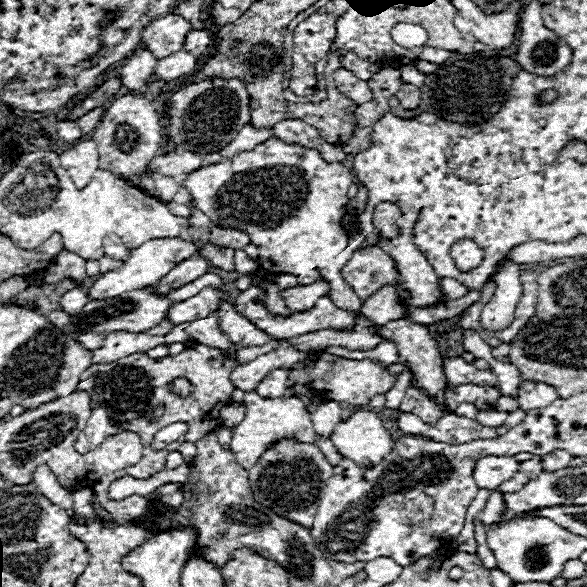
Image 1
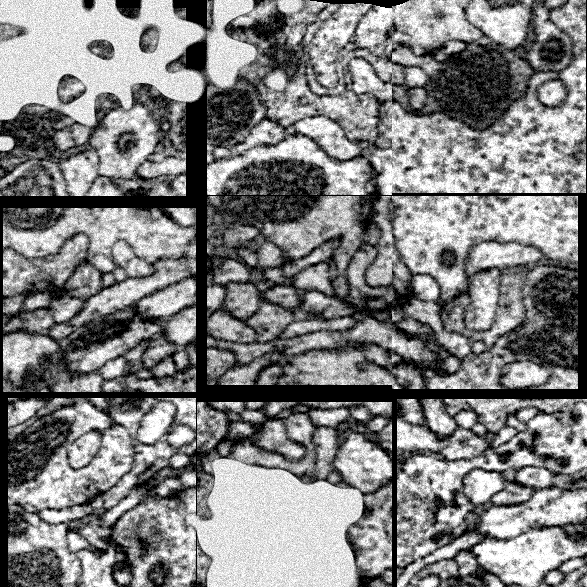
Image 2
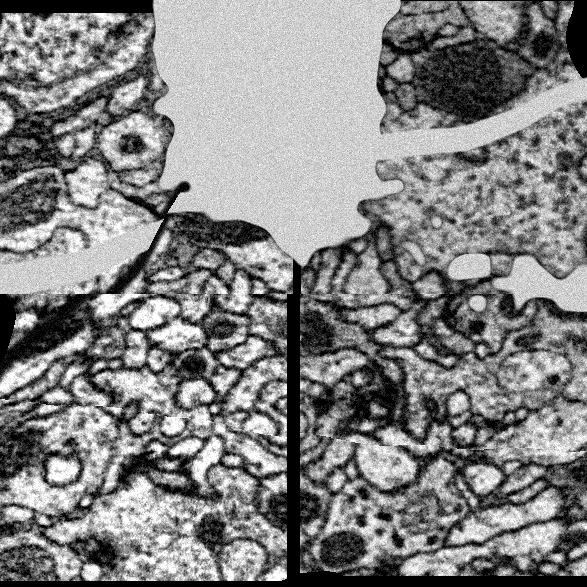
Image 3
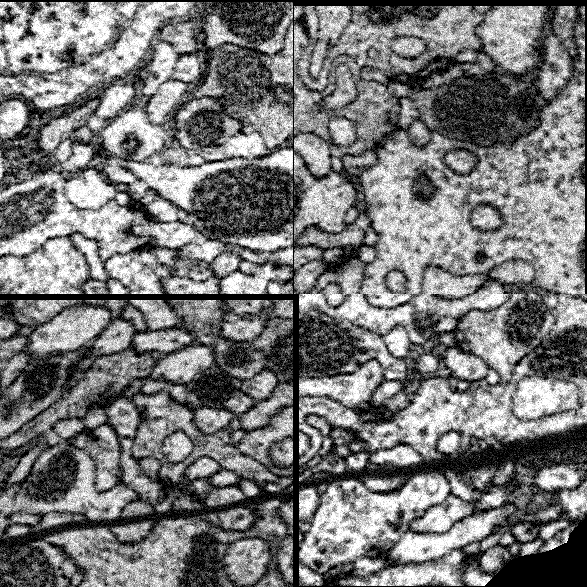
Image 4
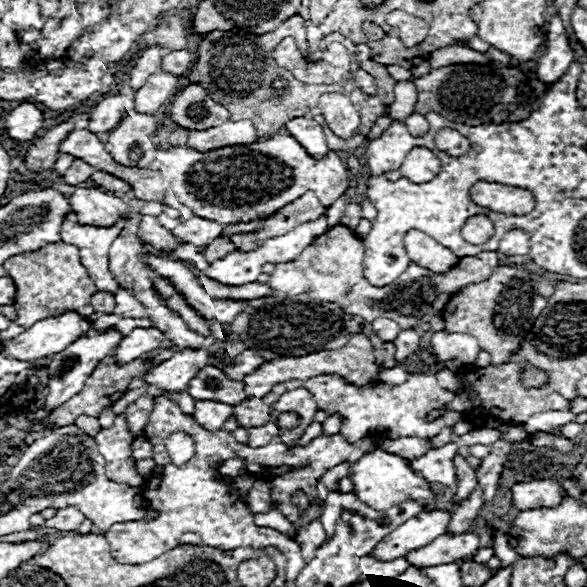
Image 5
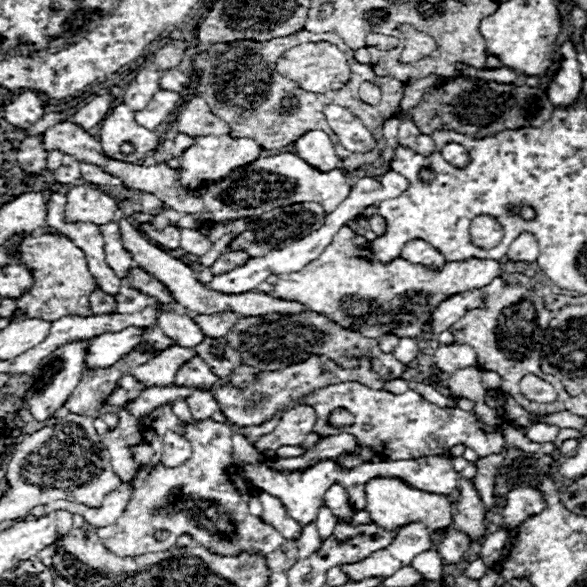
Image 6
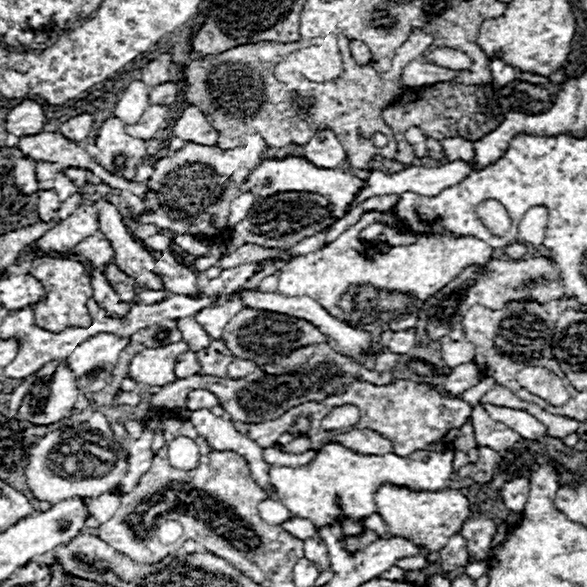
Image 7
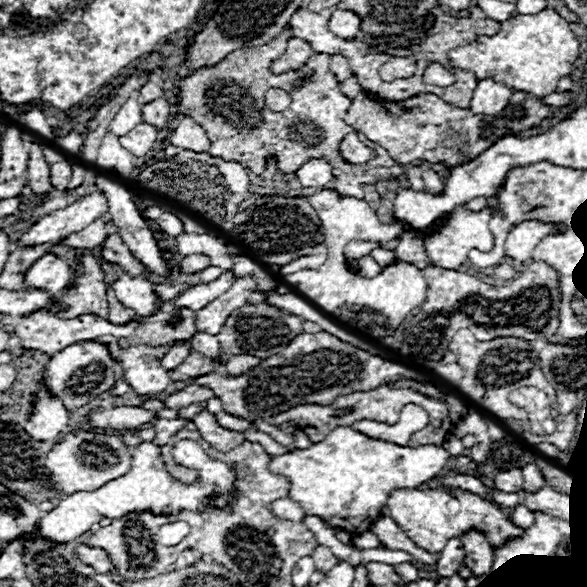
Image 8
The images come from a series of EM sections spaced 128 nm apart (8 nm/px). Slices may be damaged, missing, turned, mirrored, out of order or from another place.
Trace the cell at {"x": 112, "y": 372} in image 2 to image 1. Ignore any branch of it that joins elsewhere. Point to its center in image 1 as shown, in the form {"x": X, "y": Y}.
{"x": 119, "y": 346}

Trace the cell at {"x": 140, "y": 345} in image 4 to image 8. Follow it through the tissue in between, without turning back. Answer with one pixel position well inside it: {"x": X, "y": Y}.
{"x": 79, "y": 374}

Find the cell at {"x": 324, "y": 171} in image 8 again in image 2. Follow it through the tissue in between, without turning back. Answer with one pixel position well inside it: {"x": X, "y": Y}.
{"x": 329, "y": 135}

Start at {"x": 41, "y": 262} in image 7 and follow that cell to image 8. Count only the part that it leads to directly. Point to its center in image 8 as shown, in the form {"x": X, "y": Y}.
{"x": 89, "y": 296}

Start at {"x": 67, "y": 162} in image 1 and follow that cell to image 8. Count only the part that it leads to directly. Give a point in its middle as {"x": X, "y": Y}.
{"x": 50, "y": 228}

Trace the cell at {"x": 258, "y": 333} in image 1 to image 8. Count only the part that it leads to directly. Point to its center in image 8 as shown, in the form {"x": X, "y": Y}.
{"x": 142, "y": 365}

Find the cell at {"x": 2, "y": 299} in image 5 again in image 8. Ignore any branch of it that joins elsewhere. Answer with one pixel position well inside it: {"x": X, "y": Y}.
{"x": 49, "y": 272}

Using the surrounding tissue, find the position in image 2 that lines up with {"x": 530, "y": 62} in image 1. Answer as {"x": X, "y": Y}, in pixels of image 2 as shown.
{"x": 538, "y": 55}

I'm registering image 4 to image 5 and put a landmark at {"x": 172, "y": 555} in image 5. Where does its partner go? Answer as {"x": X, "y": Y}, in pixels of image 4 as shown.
{"x": 164, "y": 540}

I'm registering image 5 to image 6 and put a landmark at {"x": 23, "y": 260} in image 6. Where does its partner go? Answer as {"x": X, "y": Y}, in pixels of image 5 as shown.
{"x": 28, "y": 270}

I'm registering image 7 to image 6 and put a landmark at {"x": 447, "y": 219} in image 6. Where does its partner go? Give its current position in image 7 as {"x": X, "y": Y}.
{"x": 452, "y": 212}

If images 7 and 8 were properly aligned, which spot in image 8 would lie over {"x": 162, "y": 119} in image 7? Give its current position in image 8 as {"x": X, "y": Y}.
{"x": 158, "y": 129}

